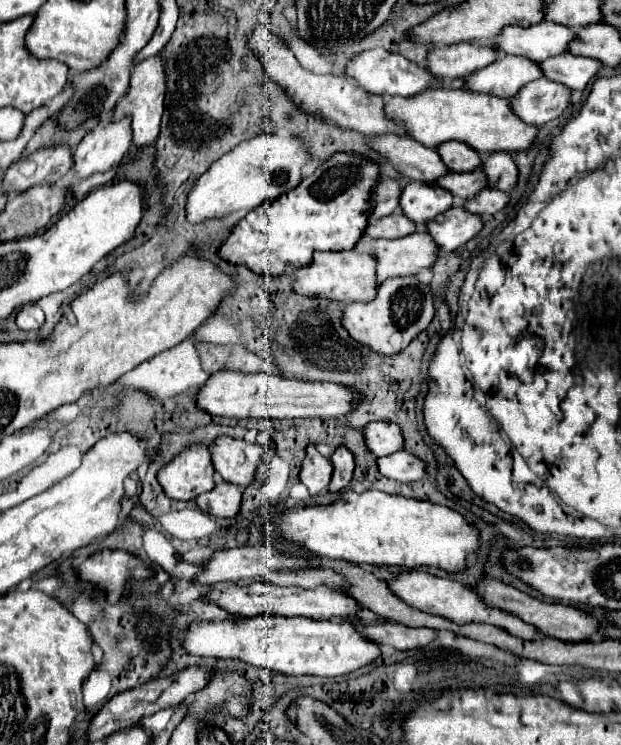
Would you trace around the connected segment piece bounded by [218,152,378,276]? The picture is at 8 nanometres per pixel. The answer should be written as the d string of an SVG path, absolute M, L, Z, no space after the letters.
M334 154L328 162L316 168L316 172L304 182L298 184L292 192L284 192L276 200L264 202L252 212L248 212L218 248L218 256L230 264L246 266L256 274L262 276L282 276L292 274L294 270L312 262L312 254L318 250L352 250L368 224L368 210L370 210L370 190L378 180L378 166L366 158L356 154Z

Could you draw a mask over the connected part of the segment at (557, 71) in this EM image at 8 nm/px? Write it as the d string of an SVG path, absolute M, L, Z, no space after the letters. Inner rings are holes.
M562 54L554 56L550 60L544 60L538 64L544 78L552 82L560 82L568 86L570 90L584 90L590 78L596 76L600 70L600 62L592 58L582 58L582 56L572 56L572 54Z

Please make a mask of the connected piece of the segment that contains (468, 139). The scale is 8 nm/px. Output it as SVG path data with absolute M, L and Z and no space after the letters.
M428 88L426 92L404 98L404 96L390 96L386 98L384 112L388 118L402 122L406 128L406 134L420 144L426 144L428 148L436 148L442 142L458 140L468 144L472 150L476 150L480 156L486 152L516 152L526 150L534 136L538 134L536 126L524 124L508 106L506 100L486 94L476 94L468 90L452 90L452 88Z

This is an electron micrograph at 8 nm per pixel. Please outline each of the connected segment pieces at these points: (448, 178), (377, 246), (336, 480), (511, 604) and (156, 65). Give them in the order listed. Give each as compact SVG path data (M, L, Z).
M476 170L476 172L468 172L468 174L446 174L442 176L442 180L436 180L438 186L444 186L454 198L458 200L466 200L470 196L474 196L474 192L486 188L486 176L484 172Z
M414 232L398 240L370 240L368 254L374 254L376 280L382 284L386 278L414 276L420 268L430 268L438 246L426 232Z
M338 446L332 454L332 466L334 466L334 474L332 474L332 482L330 482L330 492L340 492L352 478L352 470L354 470L354 456L346 446Z
M482 578L478 580L474 586L474 592L482 598L484 604L492 606L492 608L500 608L506 610L514 616L518 616L520 620L524 620L526 624L532 624L534 628L538 628L540 634L550 636L550 638L558 638L558 640L572 640L572 642L580 642L580 640L588 640L590 636L594 636L598 632L598 620L586 616L584 612L580 612L574 606L564 606L564 604L552 604L552 602L542 602L536 600L520 590L516 590L514 586L508 586L504 582L498 582L494 578Z
M152 56L134 66L130 88L122 96L122 100L116 104L112 120L130 118L132 144L136 148L144 148L144 146L150 146L156 142L158 132L160 132L162 112L164 112L164 60L162 60L162 56Z

